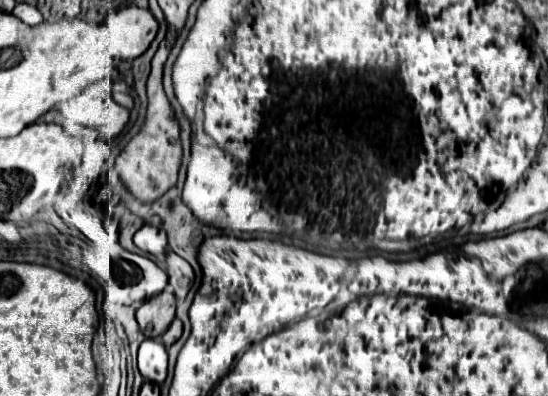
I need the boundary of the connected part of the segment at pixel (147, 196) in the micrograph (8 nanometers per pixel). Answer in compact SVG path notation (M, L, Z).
M166 40L166 46L156 52L152 60L152 72L148 78L148 112L146 112L146 122L142 132L128 142L124 152L116 160L116 170L120 172L124 184L128 190L140 198L142 202L154 202L162 194L166 194L178 180L178 170L182 164L182 144L180 144L180 124L174 118L172 104L166 98L166 92L162 88L162 72L164 72L164 62L166 56L172 48L172 42Z

